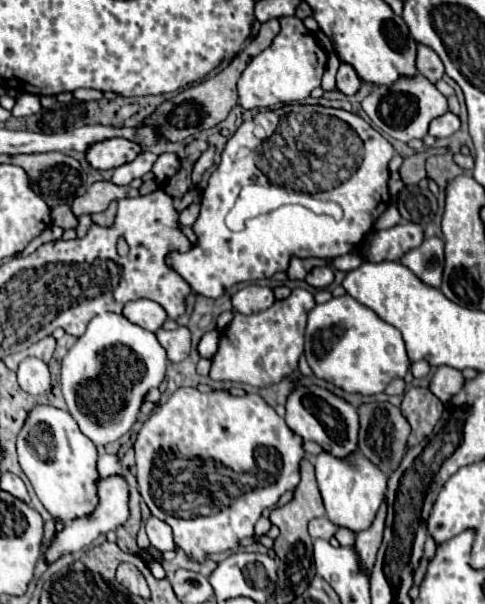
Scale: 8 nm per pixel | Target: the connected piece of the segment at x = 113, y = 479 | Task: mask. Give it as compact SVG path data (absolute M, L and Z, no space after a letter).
M110 476L110 478L102 480L102 482L98 482L98 504L96 504L94 512L86 514L84 518L70 520L70 522L66 522L66 526L62 530L54 532L52 542L44 550L46 562L52 564L52 562L60 560L66 554L74 554L78 550L86 550L88 546L94 544L98 534L106 534L110 530L116 530L126 520L128 520L128 484L124 482L122 476Z

